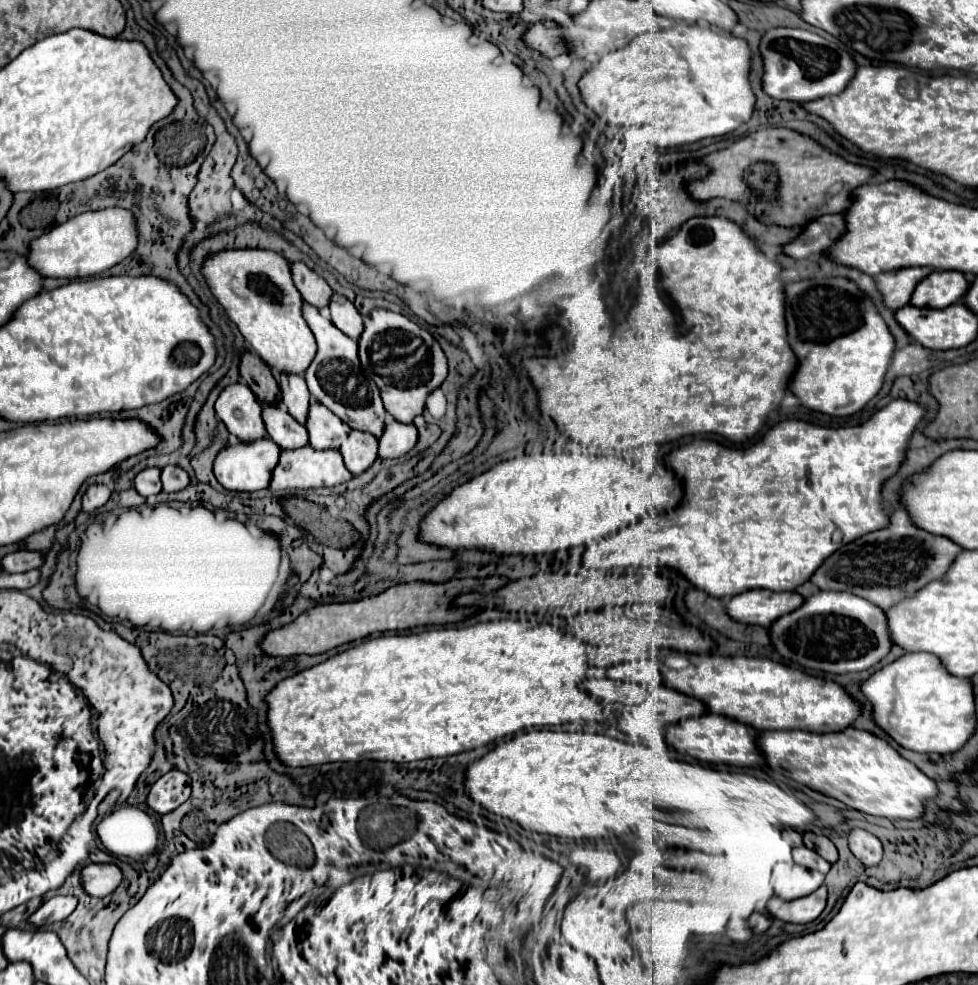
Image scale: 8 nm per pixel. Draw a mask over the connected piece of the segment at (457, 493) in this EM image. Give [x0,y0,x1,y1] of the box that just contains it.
[417,450,681,556]

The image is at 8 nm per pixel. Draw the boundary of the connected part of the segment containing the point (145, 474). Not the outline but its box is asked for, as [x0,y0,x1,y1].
[133,468,161,498]

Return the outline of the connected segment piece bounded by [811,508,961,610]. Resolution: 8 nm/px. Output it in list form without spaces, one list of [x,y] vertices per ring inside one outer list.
[[[895,508],[889,516],[889,526],[869,532],[849,542],[847,546],[841,546],[815,570],[811,582],[819,590],[851,592],[887,610],[895,602],[923,588],[927,582],[941,578],[947,572],[947,566],[951,566],[951,562],[955,560],[955,554],[959,552],[961,546],[951,544],[951,540],[943,536],[927,534],[925,530],[911,526],[907,512]]]

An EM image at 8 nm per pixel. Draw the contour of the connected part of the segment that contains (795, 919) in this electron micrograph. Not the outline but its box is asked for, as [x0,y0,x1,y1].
[767,888,827,924]

